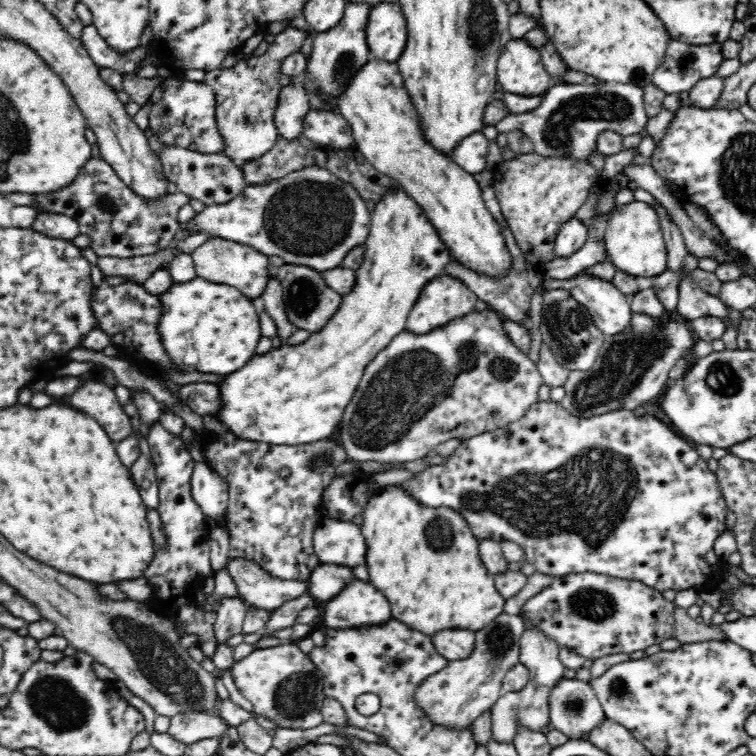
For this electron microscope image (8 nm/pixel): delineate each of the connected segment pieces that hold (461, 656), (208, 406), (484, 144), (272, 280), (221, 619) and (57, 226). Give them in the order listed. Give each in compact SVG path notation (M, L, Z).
M444 628L433 635L431 642L436 651L448 660L464 660L475 650L475 634L462 628Z
M197 382L179 385L177 396L196 414L216 415L221 406L220 391L217 383Z
M482 131L472 132L452 150L452 160L466 173L478 174L486 169L488 143Z
M270 277L264 292L259 297L258 304L264 307L265 311L274 319L276 326L278 326L277 334L280 336L282 343L292 336L292 332L297 330L288 319L283 303L281 282L276 277Z
M226 597L222 599L221 605L216 611L216 622L214 623L214 635L219 644L236 634L242 633L242 624L246 614L246 607L242 604L242 599L238 597Z
M38 212L31 229L50 238L67 241L71 241L81 233L79 222L69 216L56 213Z

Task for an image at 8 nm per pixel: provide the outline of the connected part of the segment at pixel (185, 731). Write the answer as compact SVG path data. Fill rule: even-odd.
M192 710L172 716L167 732L184 744L192 744L204 738L220 737L226 728L228 725L218 715Z

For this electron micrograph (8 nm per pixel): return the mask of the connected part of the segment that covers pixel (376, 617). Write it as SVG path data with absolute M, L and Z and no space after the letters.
M356 578L338 596L327 600L324 608L326 628L372 627L392 618L388 600L371 583Z

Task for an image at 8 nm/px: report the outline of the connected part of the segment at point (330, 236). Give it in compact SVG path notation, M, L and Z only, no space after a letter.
M318 166L262 185L248 185L226 204L206 205L194 218L179 224L180 229L246 244L266 256L280 256L287 265L310 267L321 273L340 267L352 248L363 245L370 226L370 210L354 185Z

